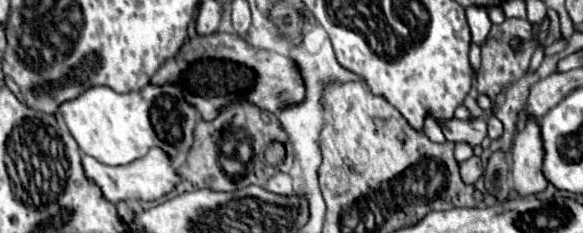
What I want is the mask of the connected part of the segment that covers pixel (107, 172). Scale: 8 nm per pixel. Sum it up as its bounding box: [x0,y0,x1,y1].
[82,147,178,203]

